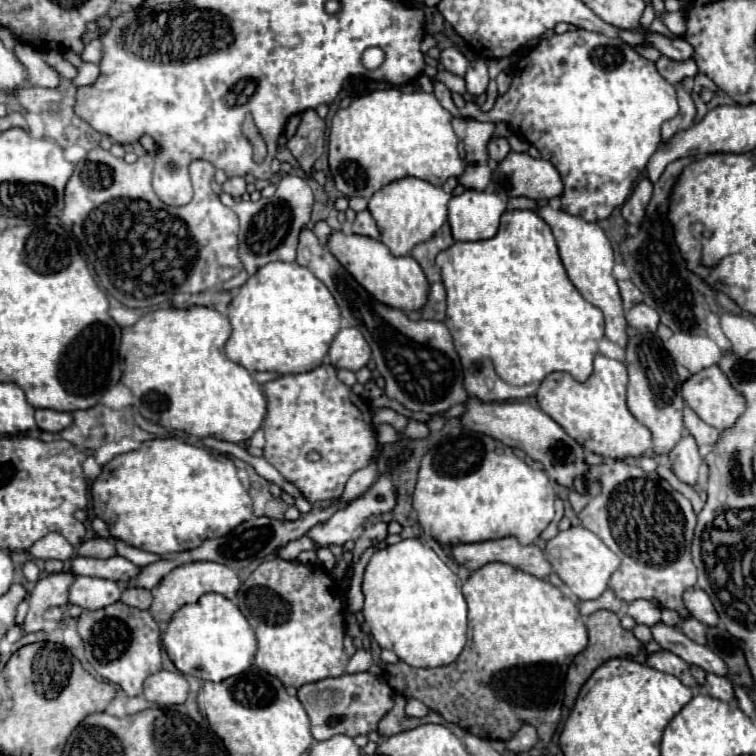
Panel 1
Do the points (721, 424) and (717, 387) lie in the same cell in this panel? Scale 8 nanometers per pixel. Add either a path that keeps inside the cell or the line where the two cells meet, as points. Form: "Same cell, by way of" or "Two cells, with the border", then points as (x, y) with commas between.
Same cell, by way of (721, 406)

